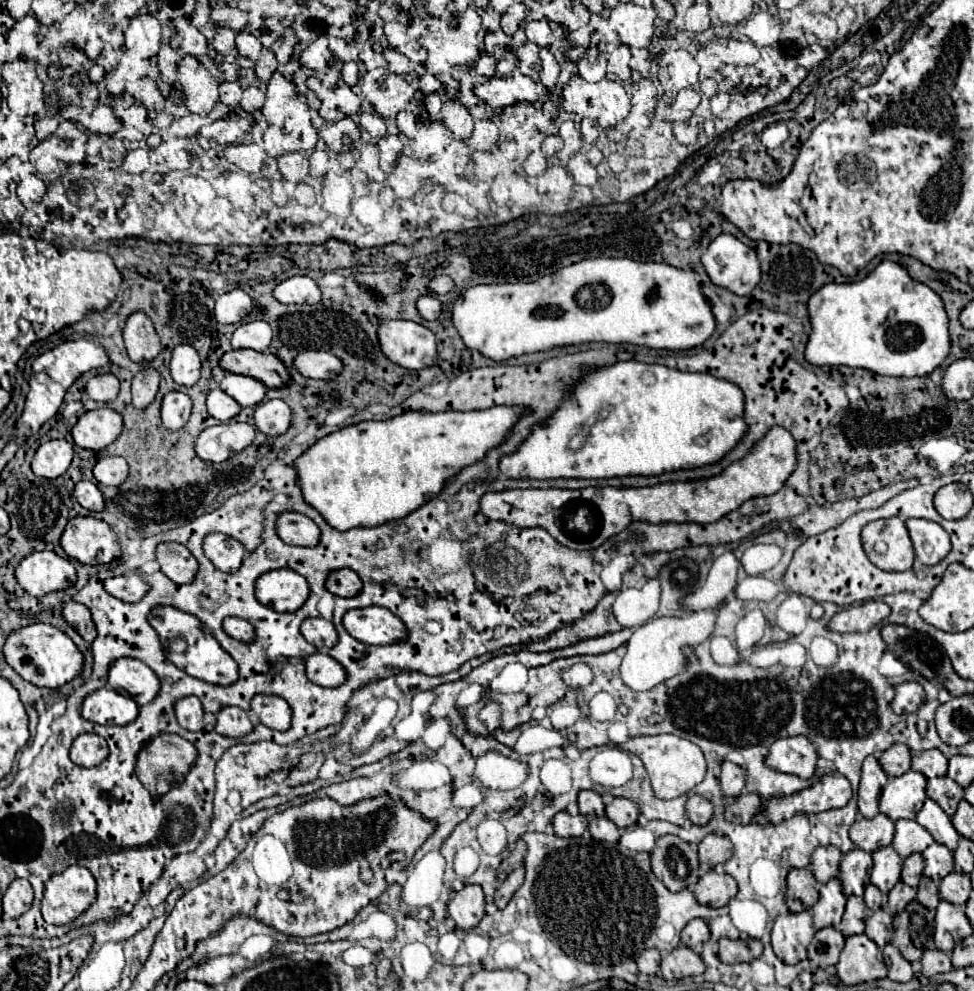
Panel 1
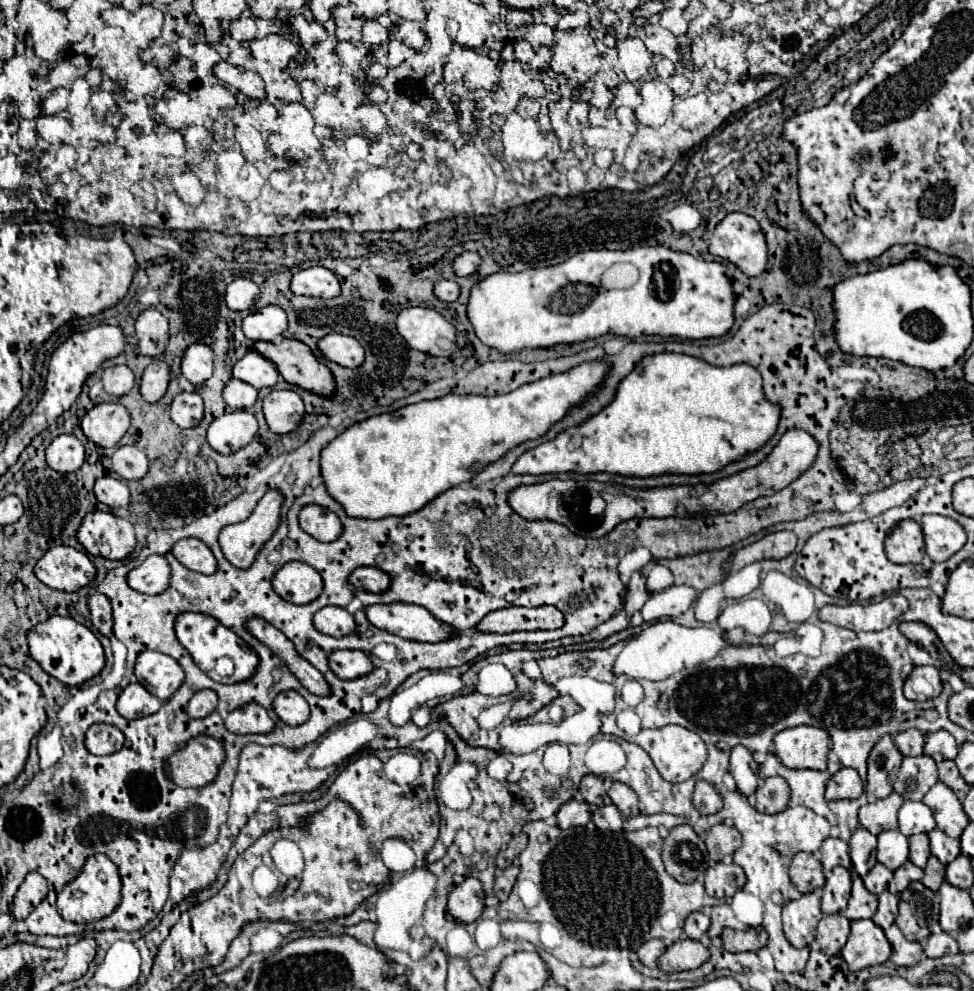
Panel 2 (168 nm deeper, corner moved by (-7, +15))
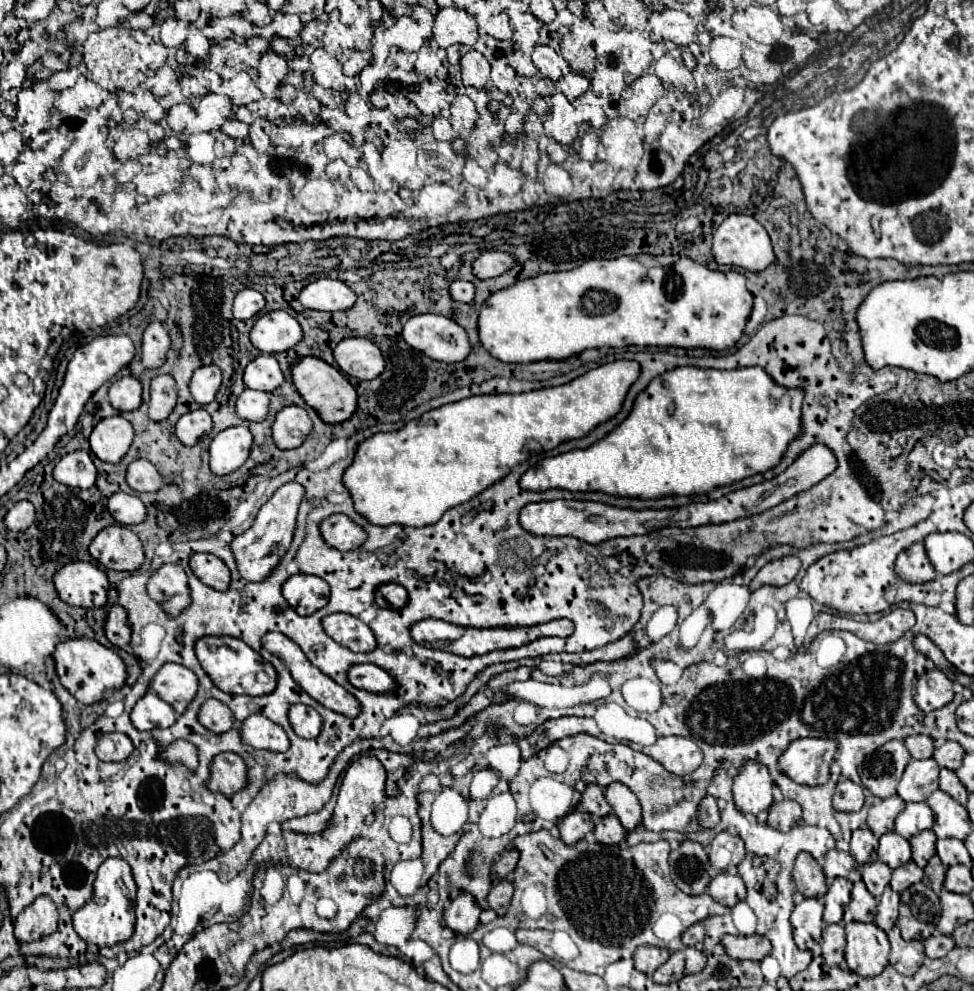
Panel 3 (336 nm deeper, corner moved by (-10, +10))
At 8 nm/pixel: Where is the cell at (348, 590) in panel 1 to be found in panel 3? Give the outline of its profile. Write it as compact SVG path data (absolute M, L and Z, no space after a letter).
M383 583L375 589L375 605L401 609L407 603L407 591L399 583Z

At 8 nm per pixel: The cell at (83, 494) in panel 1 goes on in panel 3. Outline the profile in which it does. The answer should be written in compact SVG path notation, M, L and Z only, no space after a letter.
M113 493L107 497L107 509L113 515L113 519L121 525L133 525L141 523L145 519L145 505L137 495L129 493Z

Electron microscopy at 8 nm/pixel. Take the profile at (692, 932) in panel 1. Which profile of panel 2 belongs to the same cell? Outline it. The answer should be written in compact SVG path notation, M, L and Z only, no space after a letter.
M692 912L684 924L684 934L692 940L700 940L710 926L710 918L704 912Z

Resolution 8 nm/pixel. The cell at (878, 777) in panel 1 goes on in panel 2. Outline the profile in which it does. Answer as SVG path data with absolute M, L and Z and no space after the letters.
M882 736L880 742L872 748L868 758L868 780L866 792L874 794L876 798L886 798L892 792L892 778L890 772L898 770L902 764L902 754L896 748L892 736Z

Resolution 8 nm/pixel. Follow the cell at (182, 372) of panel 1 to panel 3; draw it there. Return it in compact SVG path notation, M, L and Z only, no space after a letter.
M201 365L193 371L189 389L191 389L193 399L205 405L215 399L219 385L221 385L221 369L217 365Z

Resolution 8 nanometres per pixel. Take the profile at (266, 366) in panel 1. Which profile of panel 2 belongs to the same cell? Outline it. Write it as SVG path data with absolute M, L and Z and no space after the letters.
M282 340L280 344L256 342L252 350L272 360L288 384L308 390L318 396L332 396L336 392L336 380L326 364L322 364L314 352L300 340Z

